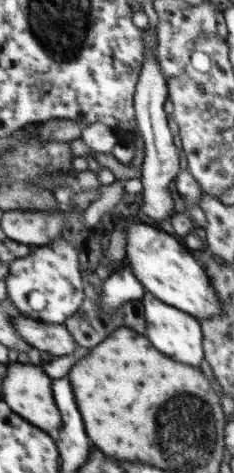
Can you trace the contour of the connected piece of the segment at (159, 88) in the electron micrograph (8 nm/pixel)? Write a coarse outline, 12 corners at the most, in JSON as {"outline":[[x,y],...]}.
{"outline":[[144,29],[144,60],[134,91],[143,141],[139,215],[163,221],[179,154],[163,105],[166,79]]}

